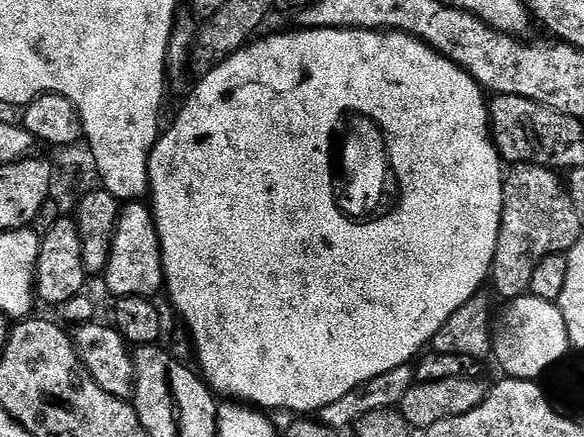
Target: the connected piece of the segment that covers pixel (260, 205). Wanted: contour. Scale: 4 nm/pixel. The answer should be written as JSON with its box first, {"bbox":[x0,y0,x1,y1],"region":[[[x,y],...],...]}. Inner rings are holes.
{"bbox":[148,29,505,415],"region":[[[297,29],[292,32],[277,33],[274,37],[263,38],[262,36],[260,39],[250,41],[239,52],[228,57],[223,63],[219,63],[209,74],[196,82],[198,85],[194,87],[193,94],[186,99],[185,106],[178,111],[173,126],[169,130],[166,128],[158,136],[156,147],[149,152],[148,196],[153,197],[153,201],[151,200],[153,222],[157,225],[157,234],[161,244],[161,266],[165,276],[164,292],[169,293],[169,301],[173,304],[174,311],[181,316],[182,323],[189,328],[189,333],[193,336],[193,345],[197,348],[197,361],[201,364],[199,372],[204,377],[205,384],[213,390],[214,394],[222,398],[232,399],[234,402],[244,403],[262,411],[286,409],[289,413],[297,413],[293,415],[313,415],[327,407],[328,404],[342,399],[343,395],[354,391],[360,385],[366,385],[371,379],[384,375],[387,371],[395,371],[395,367],[400,365],[410,364],[432,342],[439,327],[443,327],[443,323],[447,323],[447,319],[451,319],[451,315],[455,315],[455,311],[459,311],[459,307],[463,307],[467,299],[476,297],[482,292],[481,284],[484,281],[486,284],[491,277],[495,247],[501,230],[505,173],[502,157],[497,153],[490,133],[490,102],[487,100],[486,90],[482,89],[481,84],[471,75],[467,75],[467,71],[463,71],[451,59],[434,51],[427,43],[423,43],[417,37],[412,37],[409,33],[394,33],[384,29]],[[344,109],[361,109],[361,113],[370,113],[372,117],[377,117],[377,121],[381,121],[381,134],[384,135],[385,147],[389,150],[390,166],[395,171],[395,175],[401,176],[401,182],[405,184],[405,201],[401,201],[401,209],[397,209],[397,213],[393,213],[389,221],[381,221],[381,225],[369,225],[369,229],[353,229],[349,221],[341,221],[337,209],[333,209],[333,197],[329,197],[329,133],[333,133],[333,125],[337,125],[337,117],[341,117]]]}

